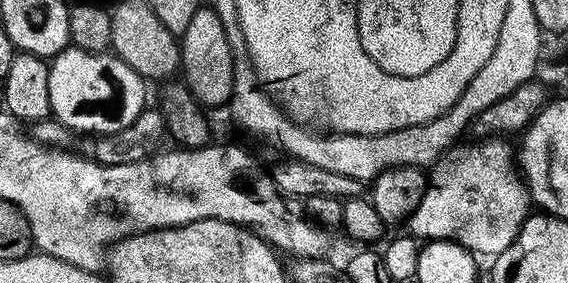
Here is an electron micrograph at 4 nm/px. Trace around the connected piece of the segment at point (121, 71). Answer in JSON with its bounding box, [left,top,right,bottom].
[48,45,146,136]

